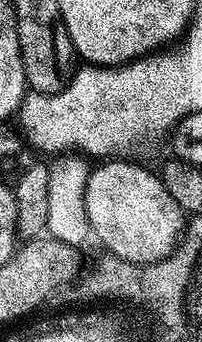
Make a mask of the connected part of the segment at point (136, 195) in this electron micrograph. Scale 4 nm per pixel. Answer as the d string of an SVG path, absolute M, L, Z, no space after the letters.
M104 160L100 166L91 171L88 176L85 192L85 208L88 209L88 220L91 233L101 242L103 249L122 260L150 263L159 262L175 251L178 239L185 229L186 214L180 205L166 192L159 173L147 170L144 166L135 166L132 160Z

